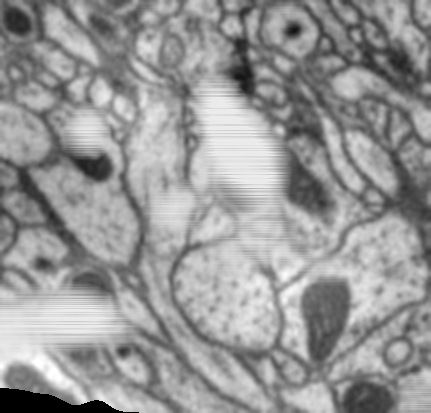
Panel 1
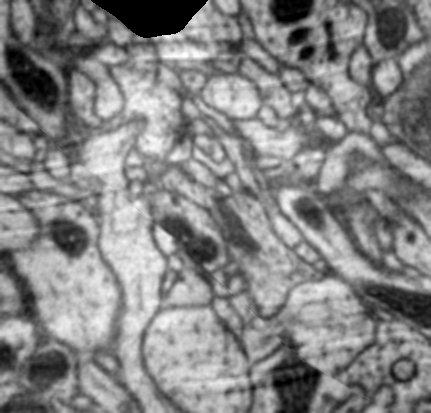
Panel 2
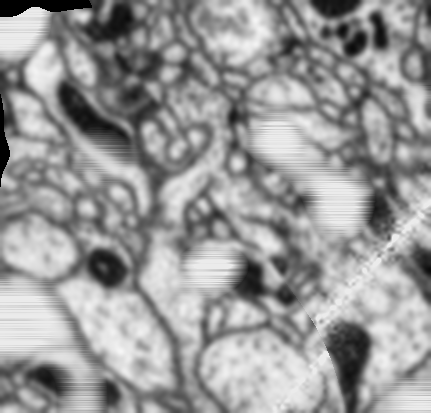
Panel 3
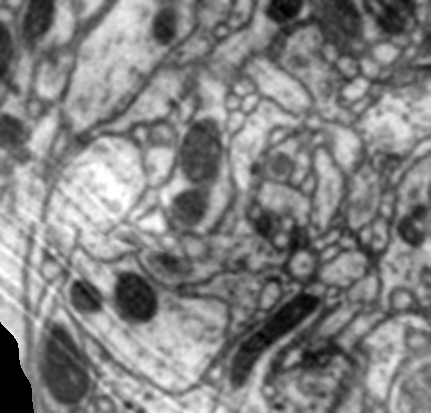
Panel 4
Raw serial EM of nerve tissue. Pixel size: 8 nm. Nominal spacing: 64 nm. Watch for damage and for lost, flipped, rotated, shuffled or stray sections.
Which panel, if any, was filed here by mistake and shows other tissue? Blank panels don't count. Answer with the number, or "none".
none

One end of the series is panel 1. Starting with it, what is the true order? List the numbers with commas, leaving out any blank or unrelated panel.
1, 2, 3, 4

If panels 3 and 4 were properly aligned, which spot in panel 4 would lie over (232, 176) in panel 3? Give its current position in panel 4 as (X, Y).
(260, 138)

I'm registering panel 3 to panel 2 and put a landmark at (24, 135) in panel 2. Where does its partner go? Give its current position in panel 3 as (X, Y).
(63, 151)

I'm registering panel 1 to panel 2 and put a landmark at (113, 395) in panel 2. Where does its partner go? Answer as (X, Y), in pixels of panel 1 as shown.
(151, 321)

